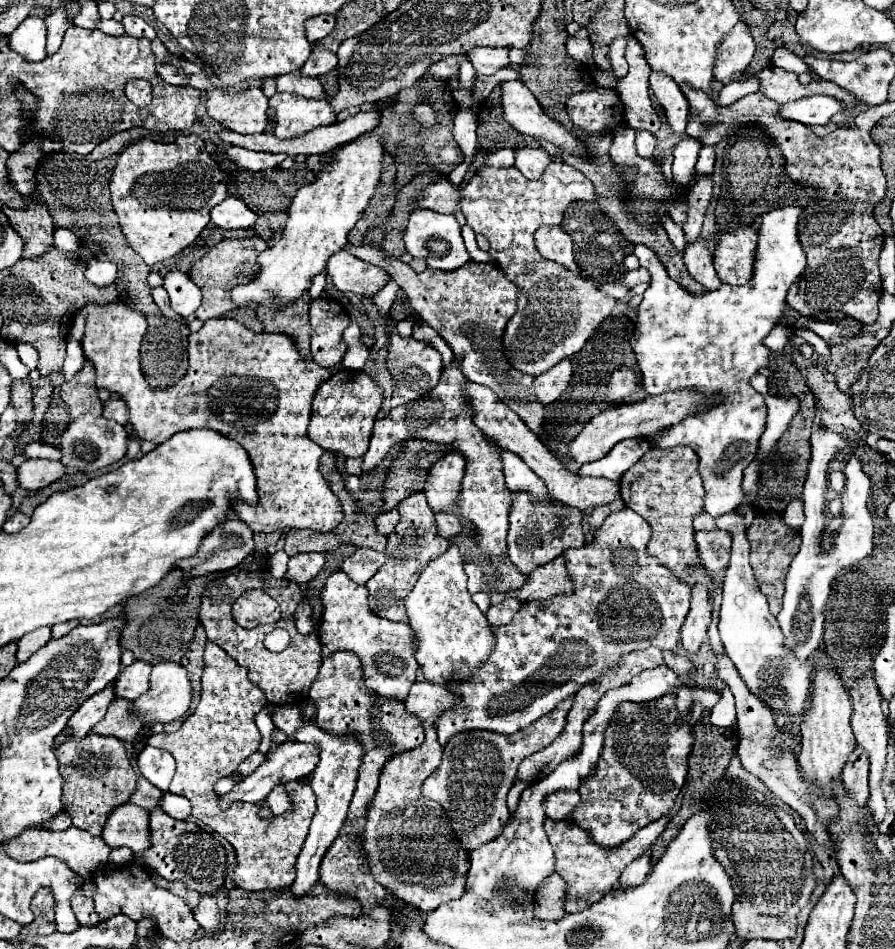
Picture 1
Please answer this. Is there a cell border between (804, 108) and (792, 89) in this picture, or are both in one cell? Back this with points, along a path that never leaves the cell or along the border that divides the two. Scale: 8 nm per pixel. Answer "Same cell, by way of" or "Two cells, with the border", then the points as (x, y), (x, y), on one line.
Two cells, with the border (780, 104), (792, 103), (805, 97), (812, 97), (813, 95), (828, 95), (842, 101), (847, 106), (847, 112)

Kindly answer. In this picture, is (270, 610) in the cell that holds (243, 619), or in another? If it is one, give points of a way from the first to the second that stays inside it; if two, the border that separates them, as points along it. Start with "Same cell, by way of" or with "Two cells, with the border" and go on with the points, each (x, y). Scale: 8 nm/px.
Same cell, by way of (242, 618)

